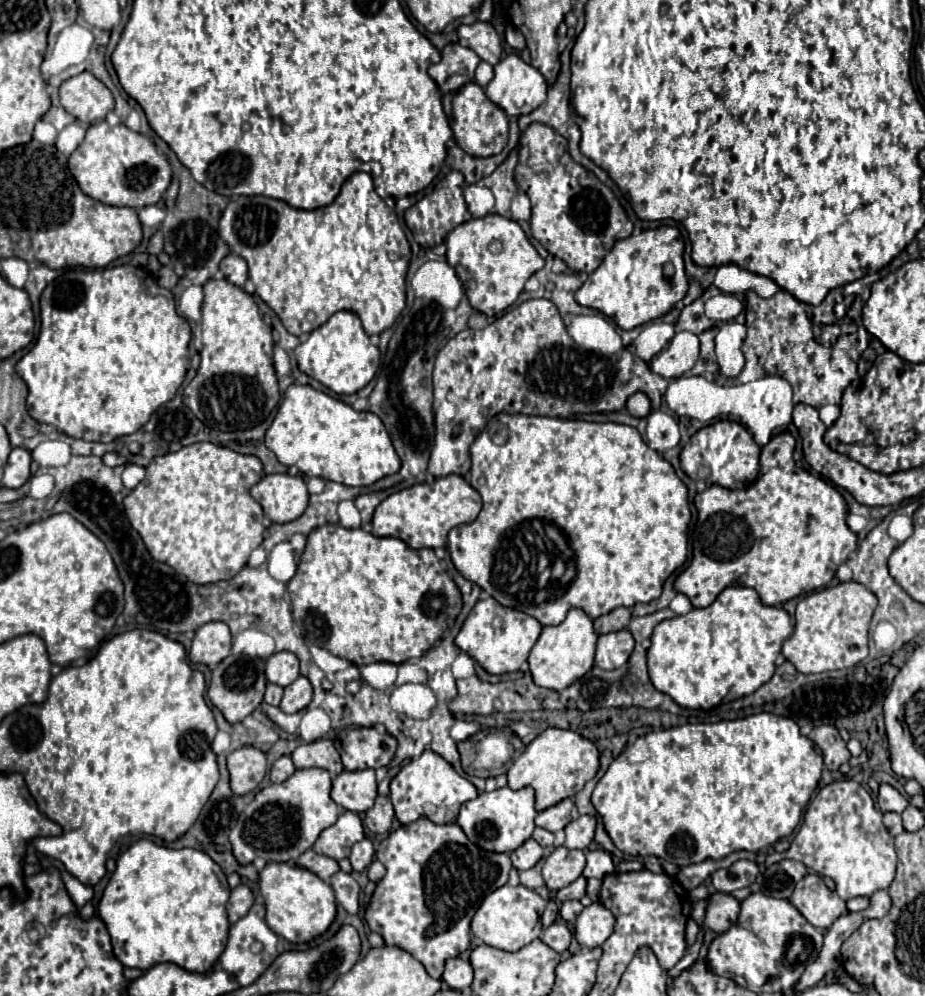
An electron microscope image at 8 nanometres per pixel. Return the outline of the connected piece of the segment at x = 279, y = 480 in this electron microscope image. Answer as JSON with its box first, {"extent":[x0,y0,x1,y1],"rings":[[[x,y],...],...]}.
{"extent":[250,474,308,524],"rings":[[[268,474],[250,492],[264,514],[280,524],[296,520],[308,506],[308,490],[302,476]]]}

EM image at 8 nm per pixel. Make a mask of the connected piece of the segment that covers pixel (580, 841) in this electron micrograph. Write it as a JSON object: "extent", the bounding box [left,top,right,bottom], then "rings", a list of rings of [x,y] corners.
{"extent":[566,816,596,850],"rings":[[[578,816],[570,824],[566,824],[566,848],[578,848],[586,850],[588,844],[594,840],[594,828],[596,828],[596,818],[594,816]]]}

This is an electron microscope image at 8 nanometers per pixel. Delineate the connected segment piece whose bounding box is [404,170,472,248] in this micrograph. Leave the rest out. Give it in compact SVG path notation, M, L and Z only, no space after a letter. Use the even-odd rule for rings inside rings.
M452 170L446 178L442 178L434 190L430 194L426 194L418 204L414 204L412 208L406 210L404 214L404 220L406 220L406 226L410 228L414 240L422 246L422 248L434 248L438 244L444 242L444 238L448 236L448 232L452 228L456 228L458 224L470 220L470 212L466 208L466 202L464 202L464 196L462 196L462 190L464 190L464 176L456 170Z

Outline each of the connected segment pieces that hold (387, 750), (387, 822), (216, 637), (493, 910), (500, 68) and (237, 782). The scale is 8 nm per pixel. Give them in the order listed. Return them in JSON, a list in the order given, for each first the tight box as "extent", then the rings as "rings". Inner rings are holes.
[{"extent":[336,728,398,770],"rings":[[[344,728],[336,738],[342,764],[346,770],[364,770],[388,766],[394,758],[398,742],[388,732],[370,728]]]},{"extent":[364,796,394,834],"rings":[[[378,796],[376,804],[366,812],[364,824],[368,830],[376,832],[376,834],[384,834],[390,830],[394,822],[394,808],[388,796]]]},{"extent":[190,622,232,668],"rings":[[[208,622],[196,630],[190,648],[190,660],[194,664],[206,664],[212,668],[230,654],[230,648],[232,648],[232,636],[228,624]]]},{"extent":[472,884,546,952],"rings":[[[504,884],[502,888],[488,894],[480,904],[480,908],[476,910],[472,918],[472,934],[488,946],[494,946],[506,952],[516,952],[522,946],[530,944],[534,938],[538,938],[540,914],[544,912],[544,908],[546,908],[546,900],[542,900],[540,894],[536,894],[534,890],[526,886]]]},{"extent":[486,52,548,116],"rings":[[[512,52],[494,66],[494,78],[486,86],[486,96],[496,106],[500,106],[508,116],[522,116],[522,114],[530,114],[546,100],[546,90],[548,84],[544,76],[532,64],[526,64],[518,52]]]},{"extent":[228,746,266,794],"rings":[[[244,746],[228,756],[230,788],[234,794],[252,792],[266,776],[266,752],[256,746]]]}]

